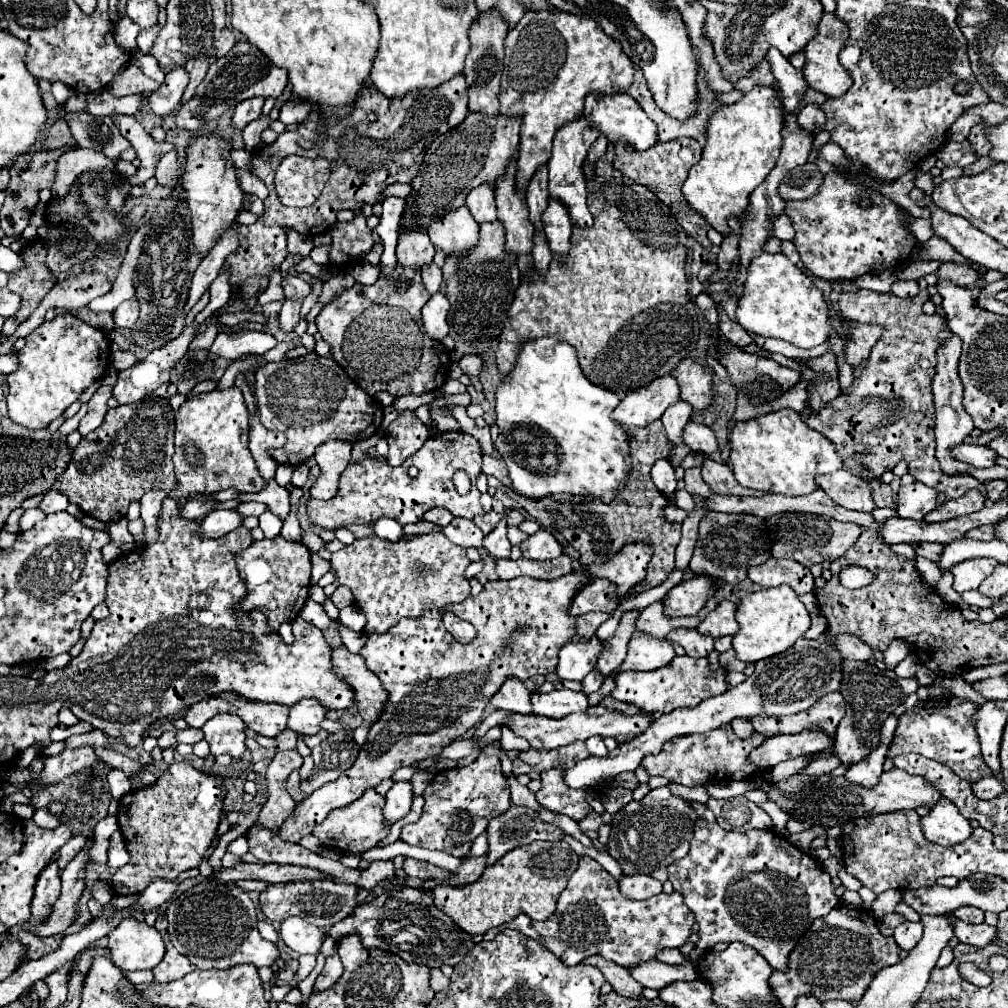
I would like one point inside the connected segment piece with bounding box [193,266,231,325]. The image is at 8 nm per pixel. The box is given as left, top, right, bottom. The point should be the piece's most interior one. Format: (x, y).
(219, 291)

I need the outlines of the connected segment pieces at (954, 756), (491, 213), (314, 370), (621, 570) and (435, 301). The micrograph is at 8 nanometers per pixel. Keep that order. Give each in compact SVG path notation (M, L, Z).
M947 696L941 700L919 700L915 708L909 708L907 712L899 716L897 734L887 752L887 758L915 752L915 754L921 754L925 758L945 764L959 778L965 778L969 782L989 776L989 770L981 756L977 730L971 724L971 716L977 712L977 708L979 704L965 698L957 698L957 696Z
M481 184L473 188L465 200L465 206L471 210L473 218L481 222L493 222L497 218L495 208L495 188L489 184Z
M309 352L295 360L281 360L265 364L257 370L255 392L259 402L259 416L267 430L277 430L287 436L287 444L269 454L279 464L303 464L313 456L315 448L331 438L357 442L377 434L383 422L383 406L365 394L347 374L333 362L333 358Z
M647 540L629 542L611 560L603 564L589 564L587 570L597 578L607 578L613 584L617 584L617 592L625 596L629 588L633 588L637 582L645 578L647 562L651 560L651 556L653 548Z
M437 292L431 296L427 306L423 308L423 326L427 336L433 340L443 340L447 336L447 312L449 312L449 300Z

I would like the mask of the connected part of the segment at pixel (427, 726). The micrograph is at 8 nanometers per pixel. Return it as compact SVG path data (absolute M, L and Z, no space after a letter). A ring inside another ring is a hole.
M577 570L557 580L523 576L487 582L477 600L469 596L461 604L447 606L449 612L453 610L455 616L477 628L477 638L469 644L455 642L445 630L441 616L433 610L427 610L415 620L403 618L385 634L369 634L359 654L365 658L367 668L379 676L389 694L385 708L379 720L371 724L357 762L345 770L341 778L321 786L305 802L297 804L291 818L285 820L279 830L279 836L285 842L299 842L313 826L325 820L331 810L355 802L365 790L391 778L401 766L435 758L447 744L475 728L489 698L493 698L509 674L525 674L527 680L537 674L553 672L557 650L571 642L577 632L575 616L569 614L569 606L581 586L587 586L591 580L593 576L587 570Z

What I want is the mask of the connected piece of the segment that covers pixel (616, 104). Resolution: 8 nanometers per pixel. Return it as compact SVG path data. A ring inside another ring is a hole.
M587 94L585 96L585 120L601 130L609 138L609 142L625 140L637 150L645 150L649 146L657 144L657 126L655 122L641 110L641 106L629 96L629 94L605 94L605 96L595 96Z

